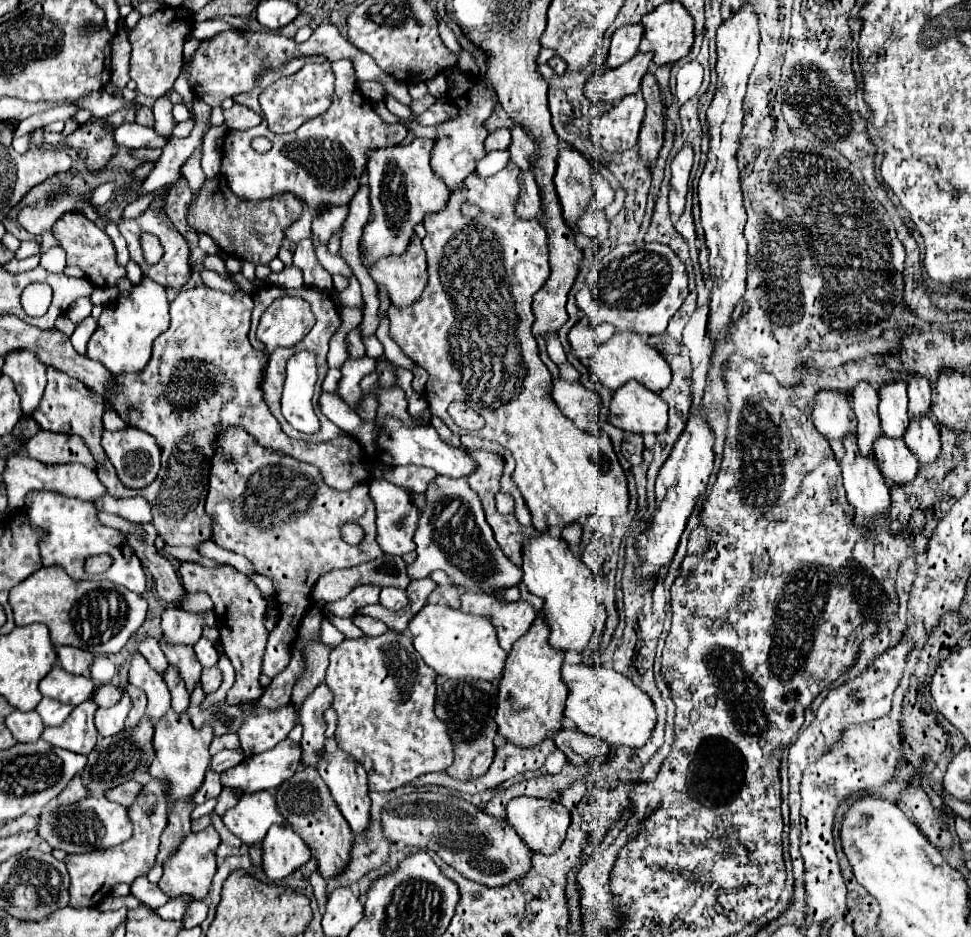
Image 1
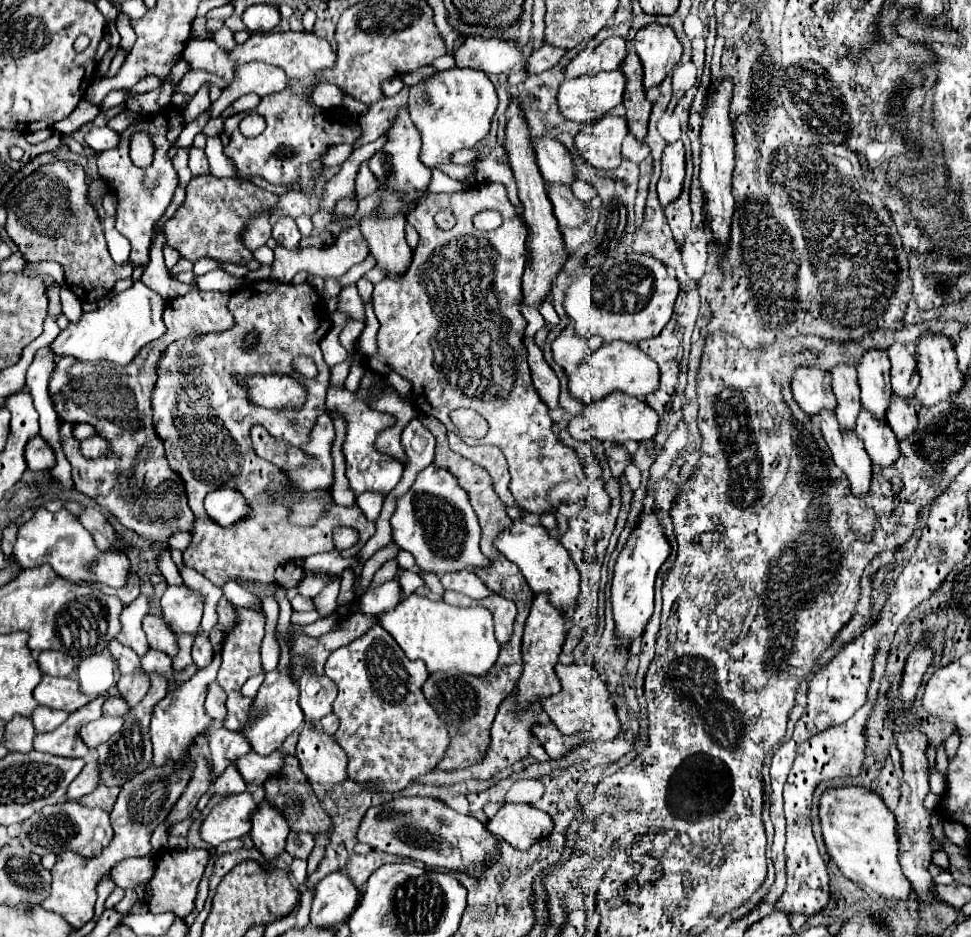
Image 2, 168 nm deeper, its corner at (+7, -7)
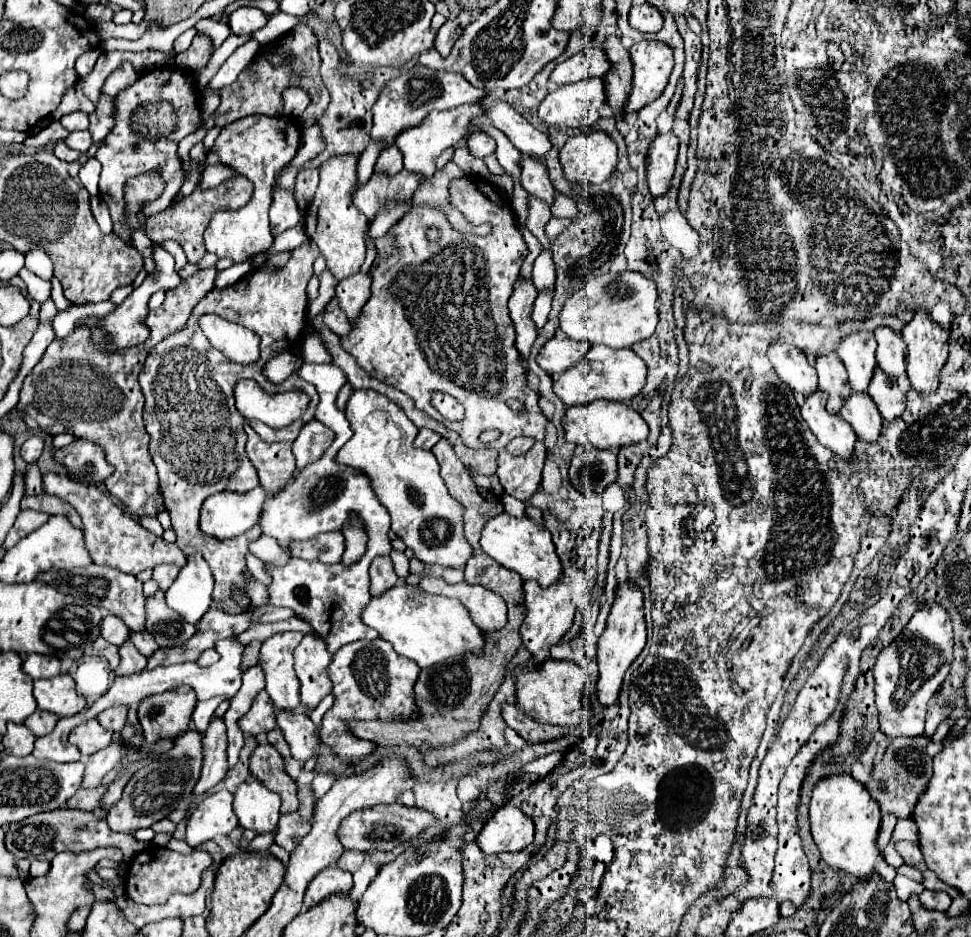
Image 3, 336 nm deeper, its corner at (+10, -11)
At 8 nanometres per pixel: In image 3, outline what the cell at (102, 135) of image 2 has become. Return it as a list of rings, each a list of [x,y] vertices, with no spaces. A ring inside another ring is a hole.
[[[73,131],[73,133],[69,133],[65,143],[67,143],[67,147],[83,153],[91,147],[91,135],[89,135],[89,131]]]

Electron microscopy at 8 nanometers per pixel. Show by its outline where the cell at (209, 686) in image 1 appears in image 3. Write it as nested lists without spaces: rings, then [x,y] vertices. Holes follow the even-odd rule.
[[[211,719],[211,725],[205,733],[205,763],[201,771],[201,779],[195,785],[193,795],[201,795],[211,791],[227,773],[227,735],[223,719]]]

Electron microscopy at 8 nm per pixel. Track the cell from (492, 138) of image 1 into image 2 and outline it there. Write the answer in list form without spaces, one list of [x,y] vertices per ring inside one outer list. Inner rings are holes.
[[[462,149],[462,151],[456,151],[452,157],[454,163],[470,163],[474,159],[478,159],[478,149]]]

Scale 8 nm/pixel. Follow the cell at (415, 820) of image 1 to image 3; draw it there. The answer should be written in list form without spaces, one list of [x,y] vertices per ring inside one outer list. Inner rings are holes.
[[[401,803],[393,805],[375,805],[369,809],[361,809],[351,813],[347,819],[341,821],[337,837],[345,849],[353,851],[391,851],[393,847],[405,843],[407,839],[419,835],[425,827],[433,823],[433,815],[425,813],[423,809],[417,807],[405,807]]]

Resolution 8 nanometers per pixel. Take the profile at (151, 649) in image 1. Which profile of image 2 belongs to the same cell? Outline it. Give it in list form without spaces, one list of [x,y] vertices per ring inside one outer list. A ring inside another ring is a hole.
[[[140,595],[136,601],[124,607],[124,613],[120,615],[122,631],[116,637],[122,645],[132,647],[140,657],[144,657],[144,653],[148,653],[150,649],[146,635],[142,631],[142,619],[146,613],[148,613],[148,597]]]

